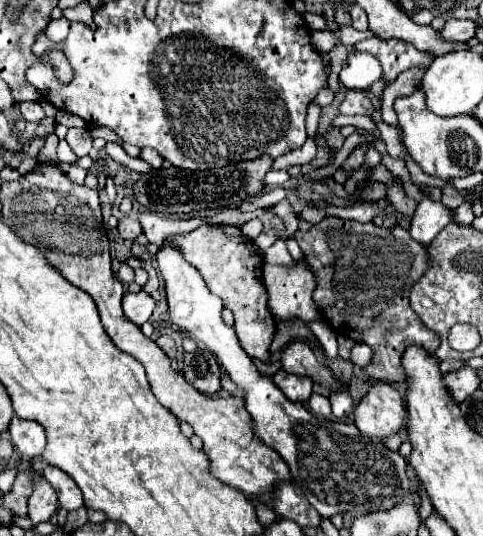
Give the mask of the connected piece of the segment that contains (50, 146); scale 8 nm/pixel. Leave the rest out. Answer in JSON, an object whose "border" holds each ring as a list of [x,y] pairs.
{"border":[[[46,135],[44,139],[44,149],[38,153],[38,163],[48,163],[56,165],[56,135]]]}

